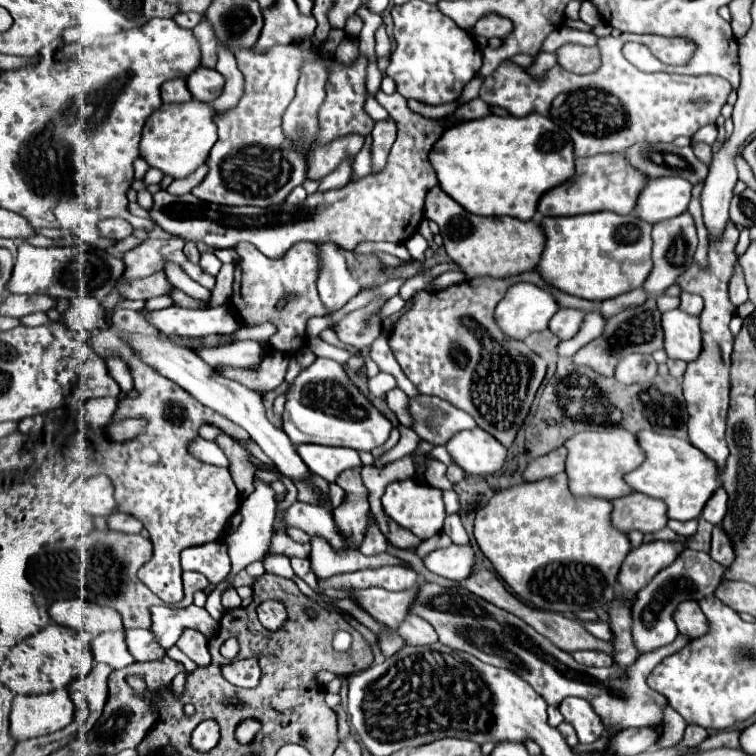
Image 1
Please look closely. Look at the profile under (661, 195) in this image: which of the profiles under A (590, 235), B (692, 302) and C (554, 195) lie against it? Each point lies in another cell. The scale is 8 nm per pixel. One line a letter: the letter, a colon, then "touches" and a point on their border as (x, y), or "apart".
A: touches (641, 219)
B: apart
C: touches (638, 194)

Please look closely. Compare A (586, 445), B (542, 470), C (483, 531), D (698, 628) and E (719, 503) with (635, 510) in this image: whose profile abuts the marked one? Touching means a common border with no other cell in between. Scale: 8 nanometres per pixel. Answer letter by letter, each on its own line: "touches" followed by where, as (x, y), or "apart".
A: touches (622, 496)
B: apart
C: touches (612, 524)
D: apart
E: apart

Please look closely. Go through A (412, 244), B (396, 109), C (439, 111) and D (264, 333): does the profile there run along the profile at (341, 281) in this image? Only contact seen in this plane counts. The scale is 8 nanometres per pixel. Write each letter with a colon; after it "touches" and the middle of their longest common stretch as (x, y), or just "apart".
A: apart
B: touches (332, 241)
C: apart
D: apart

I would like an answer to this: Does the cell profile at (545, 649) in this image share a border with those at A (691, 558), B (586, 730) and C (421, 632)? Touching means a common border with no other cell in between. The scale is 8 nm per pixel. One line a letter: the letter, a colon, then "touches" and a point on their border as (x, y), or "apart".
A: touches (661, 647)
B: touches (589, 704)
C: touches (427, 622)

